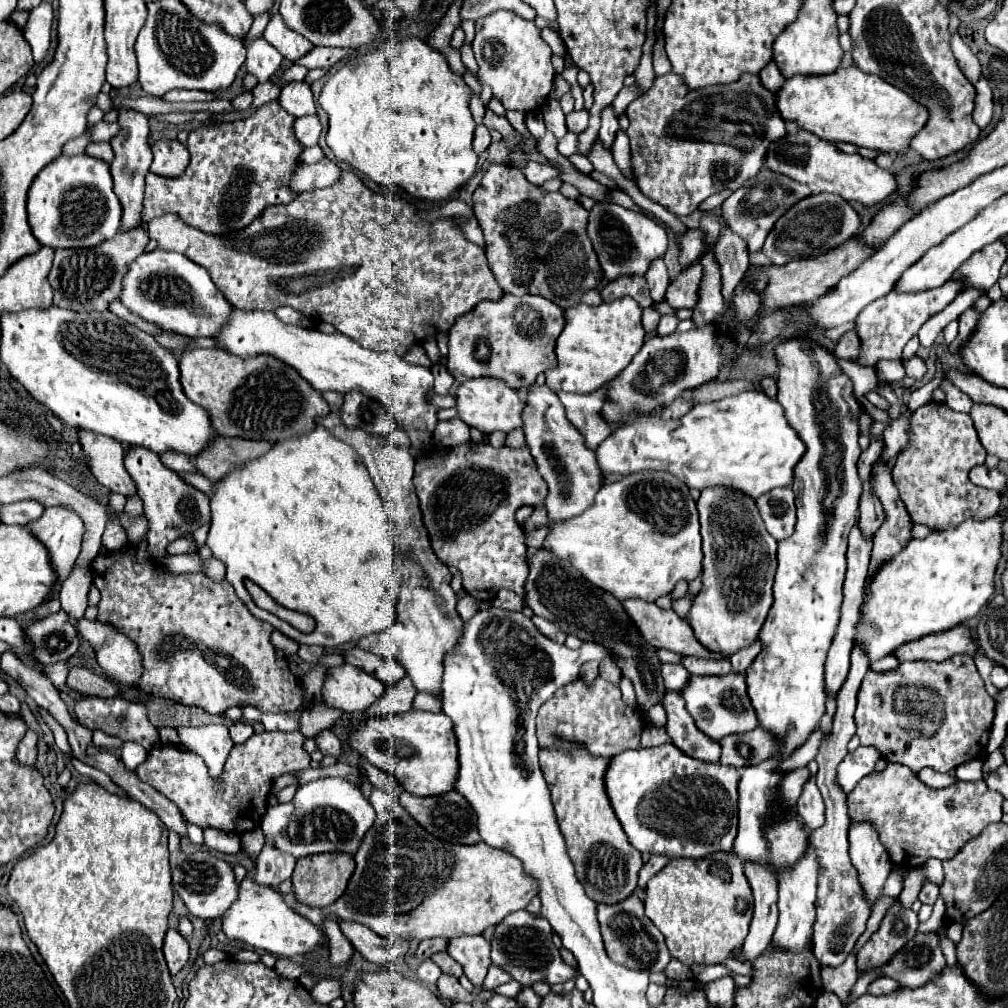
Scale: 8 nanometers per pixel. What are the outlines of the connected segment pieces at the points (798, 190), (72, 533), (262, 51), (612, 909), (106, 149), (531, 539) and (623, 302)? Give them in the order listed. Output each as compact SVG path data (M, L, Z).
M762 169L754 179L748 179L742 189L736 189L724 203L722 203L722 219L730 229L734 229L740 237L744 237L750 245L750 253L758 253L764 245L766 235L772 231L776 219L782 217L790 207L798 201L810 197L810 187L802 185L786 175L774 173L770 169Z
M50 507L44 509L44 515L40 519L26 523L26 529L30 529L30 533L38 537L38 541L48 549L50 565L58 577L58 581L54 583L54 591L50 593L50 597L46 597L48 603L50 599L58 597L62 581L74 569L74 561L80 553L84 525L74 511Z
M264 37L254 39L248 45L248 59L246 59L246 67L248 73L256 75L260 83L266 83L272 75L276 75L280 71L282 65L282 55L264 41Z
M636 895L622 901L622 905L598 905L598 921L606 953L612 961L644 973L664 971L670 961L664 935L654 927L654 923L648 921L648 917L644 915L644 903Z
M88 143L86 155L96 157L96 159L102 159L102 161L106 161L106 163L110 163L110 161L114 159L114 153L112 153L110 143Z
M540 525L534 531L526 533L526 545L528 547L542 547L542 541L546 539L546 535L548 535L548 525Z
M630 297L600 303L598 307L576 305L566 309L566 329L560 333L556 343L558 365L546 371L546 385L552 391L568 391L568 393L592 393L598 391L610 377L616 377L626 365L632 361L634 353L644 343L644 327L642 327L642 309L638 309L636 301Z

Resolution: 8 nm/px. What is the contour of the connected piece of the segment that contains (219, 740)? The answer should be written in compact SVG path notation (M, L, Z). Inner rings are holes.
M202 725L202 727L174 727L178 731L180 743L188 747L194 753L198 753L208 769L212 777L218 777L224 769L226 757L230 755L230 751L234 747L230 733L226 725Z

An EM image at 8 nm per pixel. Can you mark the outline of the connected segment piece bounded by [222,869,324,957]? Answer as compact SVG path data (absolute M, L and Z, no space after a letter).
M248 871L246 881L240 883L240 899L226 909L222 915L222 929L230 939L240 939L256 949L264 949L278 957L294 957L306 955L324 943L324 933L306 917L294 913L282 899L276 889L262 889L262 885L254 885L252 871Z

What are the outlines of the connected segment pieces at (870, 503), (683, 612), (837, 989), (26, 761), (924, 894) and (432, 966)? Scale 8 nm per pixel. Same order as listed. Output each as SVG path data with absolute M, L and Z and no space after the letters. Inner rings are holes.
M870 479L864 483L864 495L860 501L860 519L858 527L866 539L872 539L878 525L882 525L882 507L870 497Z
M686 594L683 598L680 598L673 602L672 609L683 619L686 619L687 614L691 608L694 597Z
M852 951L846 961L838 967L824 965L822 967L822 983L824 991L834 993L842 1003L848 1003L848 997L852 993L852 987L858 979L858 969L856 969L856 951Z
M28 731L22 739L22 743L18 745L18 753L16 753L16 757L22 765L34 765L36 763L36 755L38 755L36 743L38 743L38 733Z
M924 883L924 887L922 887L918 899L920 899L922 903L934 905L934 901L936 901L936 897L938 897L938 891L940 891L940 889L938 889L934 883Z
M424 959L422 965L418 967L416 971L418 979L424 981L424 983L436 983L439 977L442 975L441 969L432 961L432 959Z

